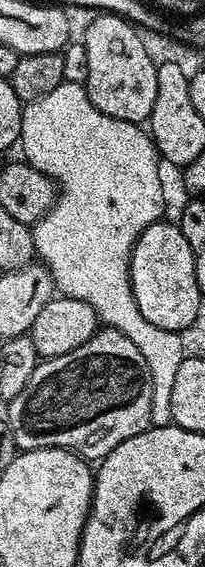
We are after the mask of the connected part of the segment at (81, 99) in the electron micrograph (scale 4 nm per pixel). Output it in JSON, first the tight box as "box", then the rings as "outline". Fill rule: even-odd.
{"box":[18,81,186,425],"outline":[[[64,81],[54,92],[42,96],[42,100],[34,100],[23,107],[18,146],[24,149],[23,161],[50,176],[58,187],[52,211],[31,227],[39,261],[52,273],[53,287],[65,298],[85,302],[105,327],[122,332],[126,340],[134,340],[152,377],[152,425],[172,425],[170,392],[186,356],[182,340],[177,331],[158,328],[158,324],[150,324],[150,320],[138,312],[128,271],[138,236],[150,224],[161,221],[163,214],[160,213],[164,210],[164,182],[160,179],[162,159],[156,153],[151,133],[143,125],[106,116],[106,112],[94,108],[84,85]]]}

